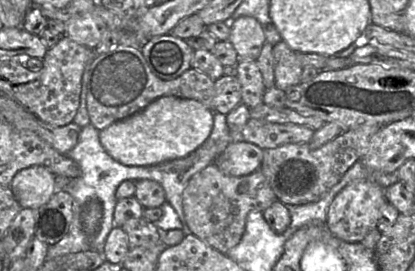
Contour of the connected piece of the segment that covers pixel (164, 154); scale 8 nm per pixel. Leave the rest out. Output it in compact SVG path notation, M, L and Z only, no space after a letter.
M162 96L132 116L100 131L106 152L126 166L154 166L183 158L198 149L210 136L214 112L194 99Z

